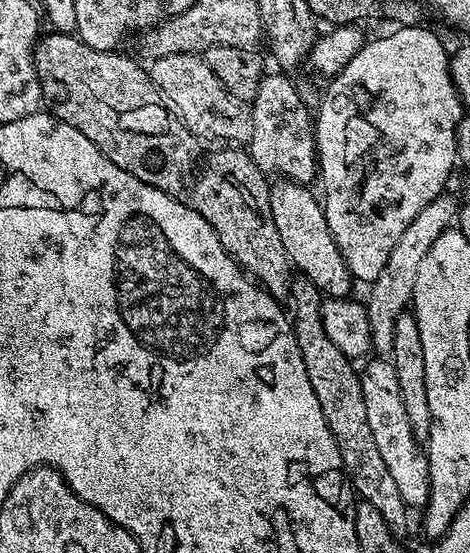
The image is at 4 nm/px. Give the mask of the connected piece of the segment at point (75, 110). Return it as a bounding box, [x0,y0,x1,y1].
[35,31,293,299]

